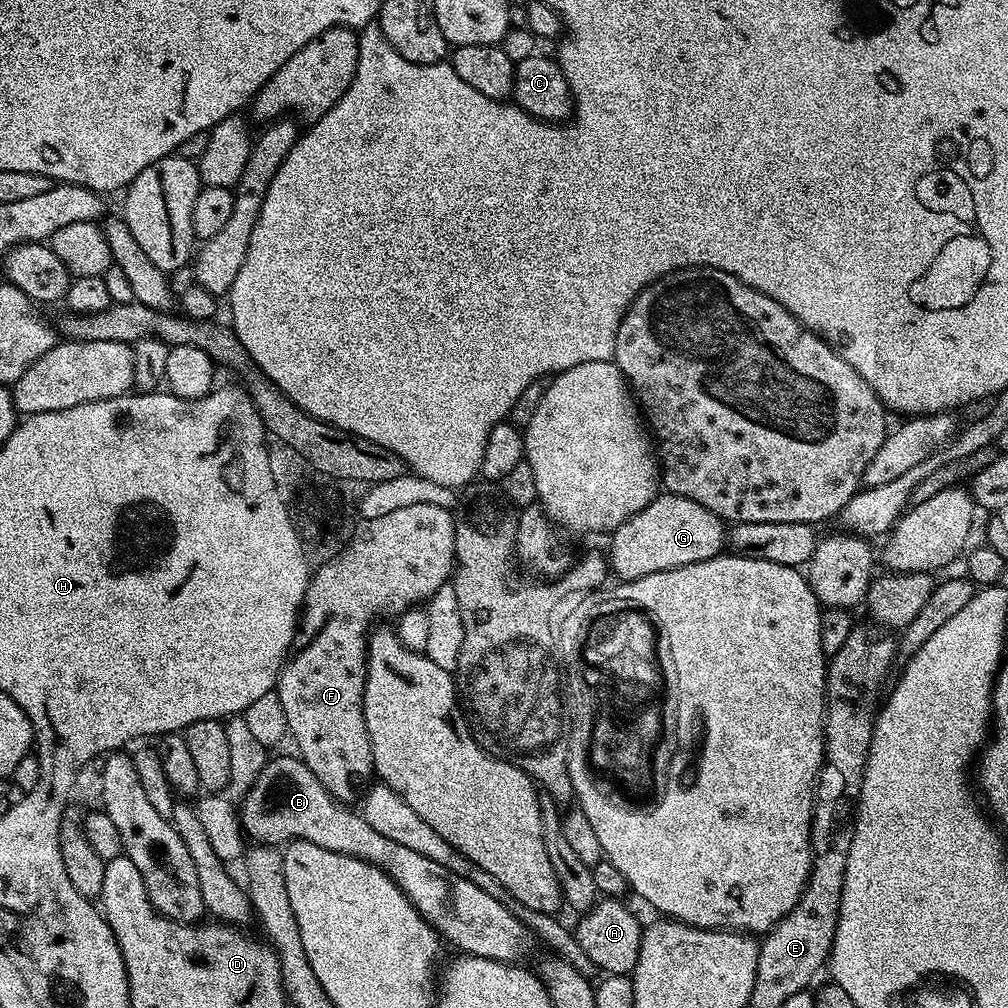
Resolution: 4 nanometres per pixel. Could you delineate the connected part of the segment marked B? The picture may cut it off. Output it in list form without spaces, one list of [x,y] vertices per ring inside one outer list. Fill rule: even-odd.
[[[273,755],[252,789],[243,793],[244,805],[241,803],[238,811],[240,826],[249,841],[260,846],[280,846],[293,840],[309,840],[314,846],[322,846],[322,850],[356,856],[385,872],[403,890],[422,919],[447,943],[449,940],[454,947],[469,952],[472,958],[519,961],[530,933],[519,915],[499,900],[499,895],[482,890],[470,879],[458,878],[455,872],[418,854],[418,850],[410,850],[410,846],[378,834],[359,811],[351,812],[347,803],[330,795],[299,755],[291,755]]]

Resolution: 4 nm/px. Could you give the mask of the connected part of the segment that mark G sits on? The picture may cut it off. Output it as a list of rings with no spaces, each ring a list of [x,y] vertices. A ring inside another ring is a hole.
[[[665,491],[657,495],[638,514],[622,522],[611,533],[612,552],[610,568],[620,575],[621,581],[646,578],[646,574],[658,574],[662,570],[674,570],[690,566],[694,562],[709,560],[721,555],[726,544],[726,524],[706,506],[698,506],[690,498],[675,496]],[[725,528],[725,532],[724,532]]]

